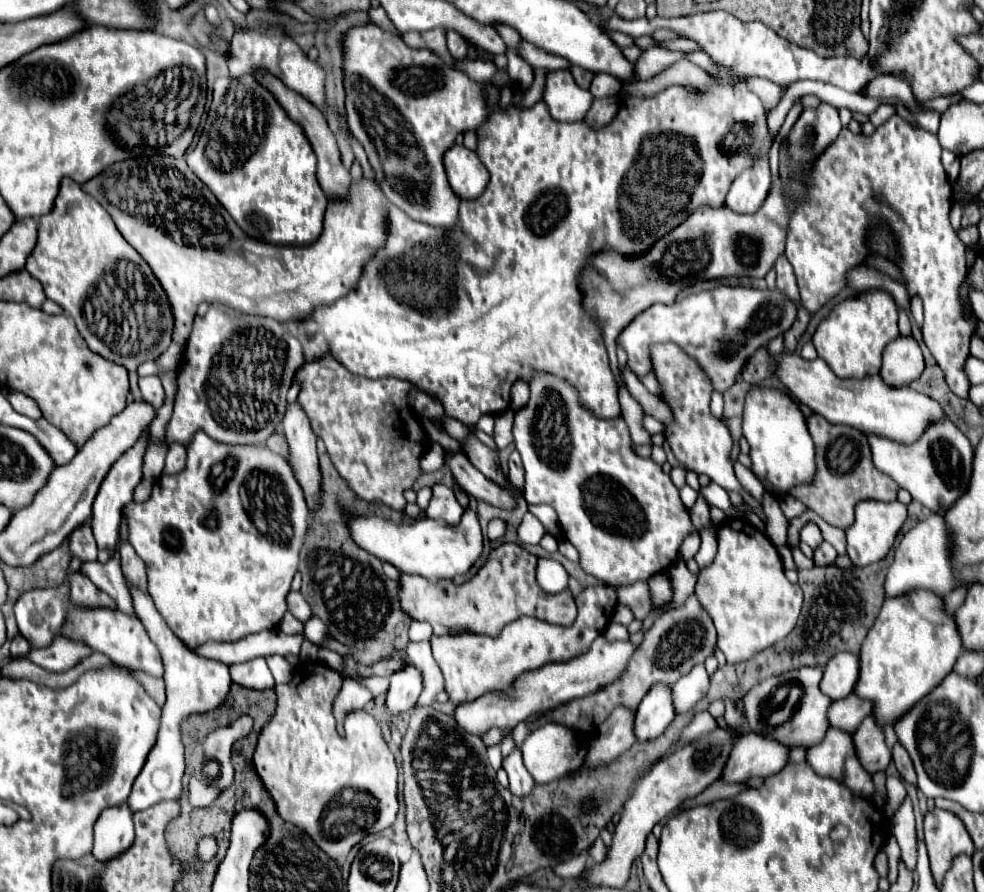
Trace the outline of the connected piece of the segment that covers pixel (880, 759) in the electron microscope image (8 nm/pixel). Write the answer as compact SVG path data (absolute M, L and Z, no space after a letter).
M868 716L866 720L862 720L860 728L854 732L852 738L854 738L854 744L856 744L858 758L870 774L888 768L892 754L890 754L890 748L886 746L886 742L884 742L882 728L874 722L874 716Z

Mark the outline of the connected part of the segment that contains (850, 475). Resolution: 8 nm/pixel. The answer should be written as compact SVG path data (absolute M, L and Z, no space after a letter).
M818 414L808 416L806 426L816 444L816 476L812 482L804 482L796 488L790 488L790 496L800 500L806 508L814 510L828 524L842 530L846 530L846 526L854 522L854 506L858 502L870 498L884 498L884 502L896 500L898 484L888 474L876 470L876 466L872 464L870 446L860 430L852 426L830 424Z

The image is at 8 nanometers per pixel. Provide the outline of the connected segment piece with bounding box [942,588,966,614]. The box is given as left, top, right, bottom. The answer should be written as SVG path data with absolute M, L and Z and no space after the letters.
M956 588L956 590L954 590L954 592L950 592L948 596L944 596L942 600L944 600L944 604L946 604L948 612L950 612L950 614L954 614L954 610L964 602L964 598L966 598L966 588Z

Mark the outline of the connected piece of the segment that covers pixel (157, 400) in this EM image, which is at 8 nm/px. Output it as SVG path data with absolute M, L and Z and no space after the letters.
M146 376L138 380L138 388L142 392L142 398L150 402L154 408L160 408L164 402L164 388L160 384L158 376Z

